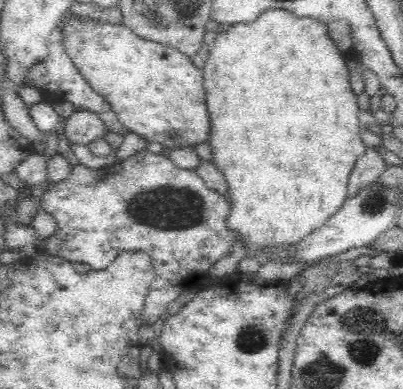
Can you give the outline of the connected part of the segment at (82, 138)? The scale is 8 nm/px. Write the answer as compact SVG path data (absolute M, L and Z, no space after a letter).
M75 110L65 120L64 136L70 143L89 145L91 141L103 138L107 131L99 116L87 110Z

